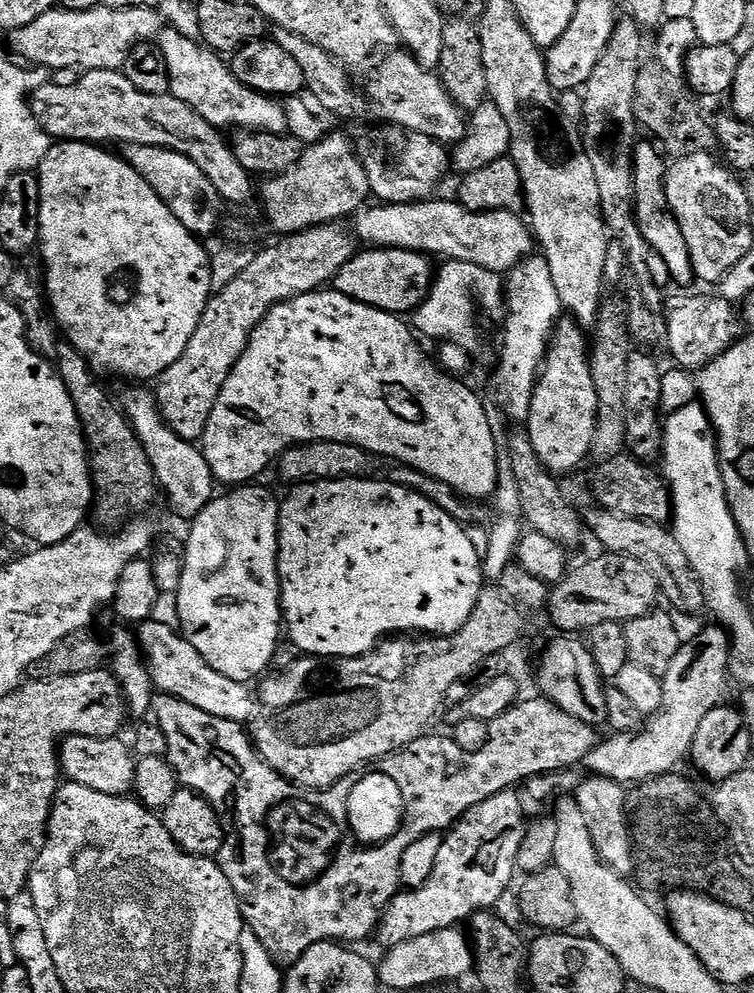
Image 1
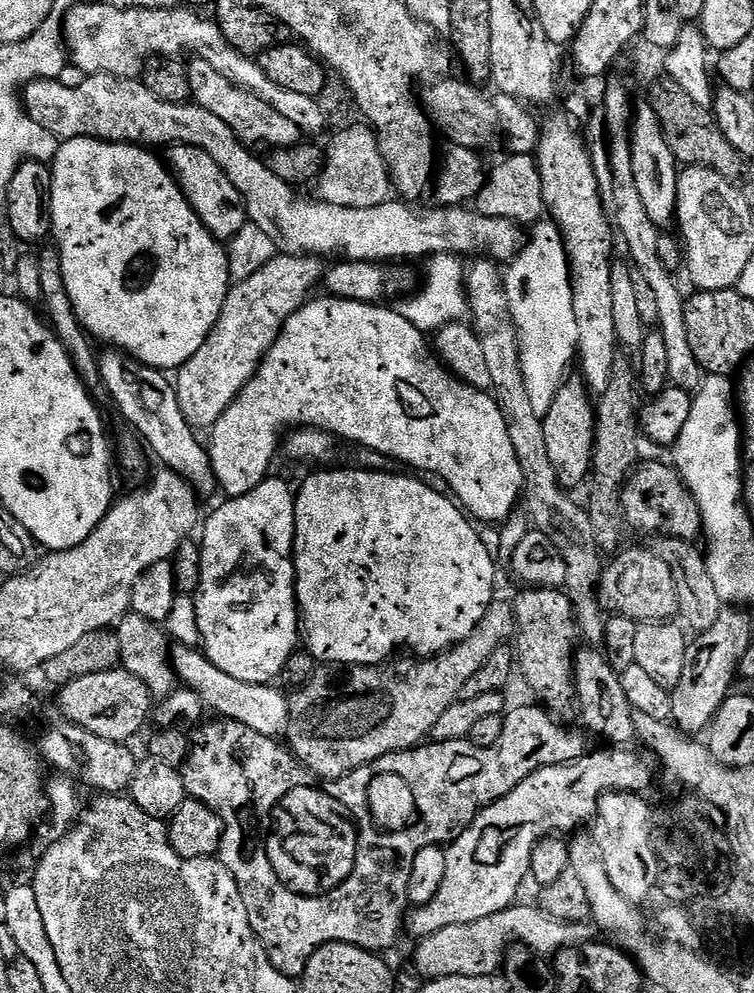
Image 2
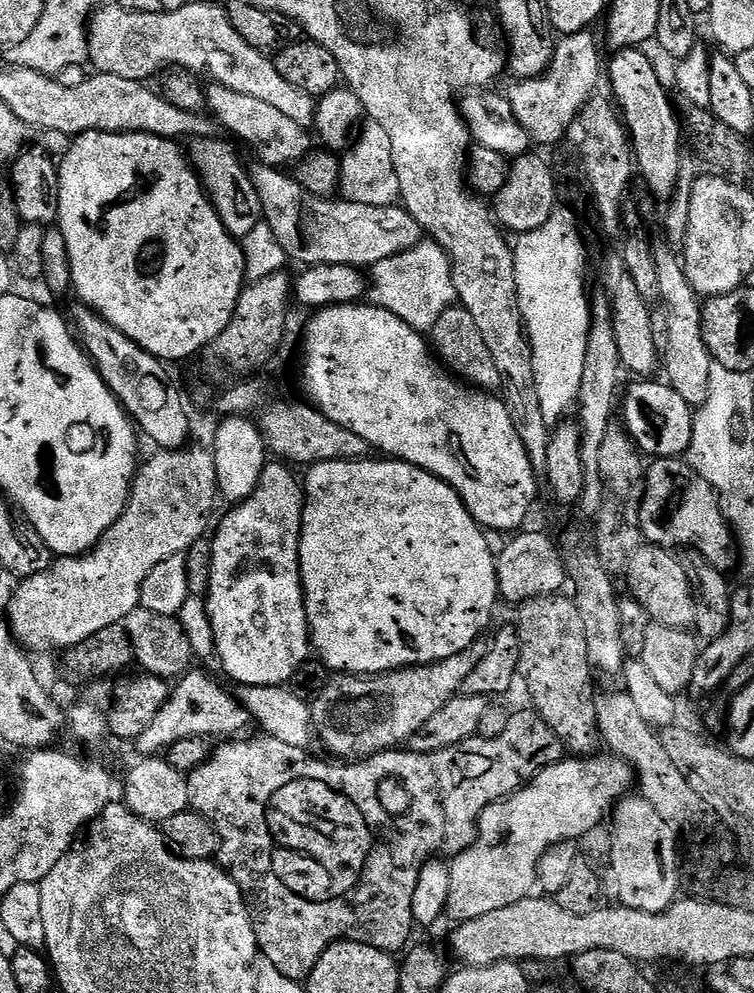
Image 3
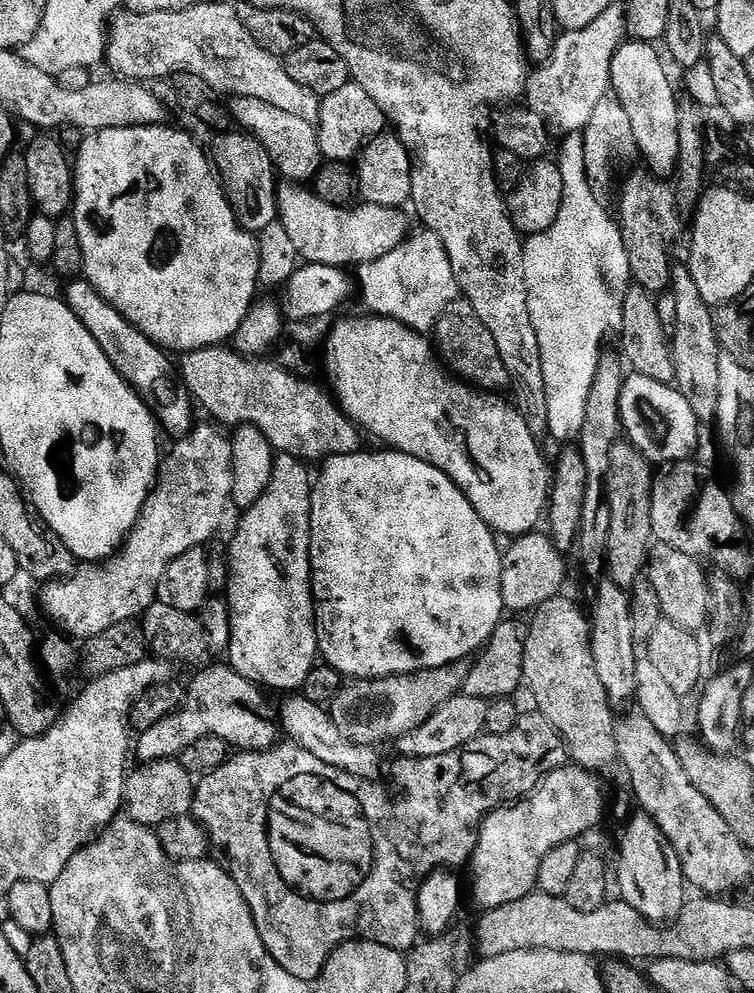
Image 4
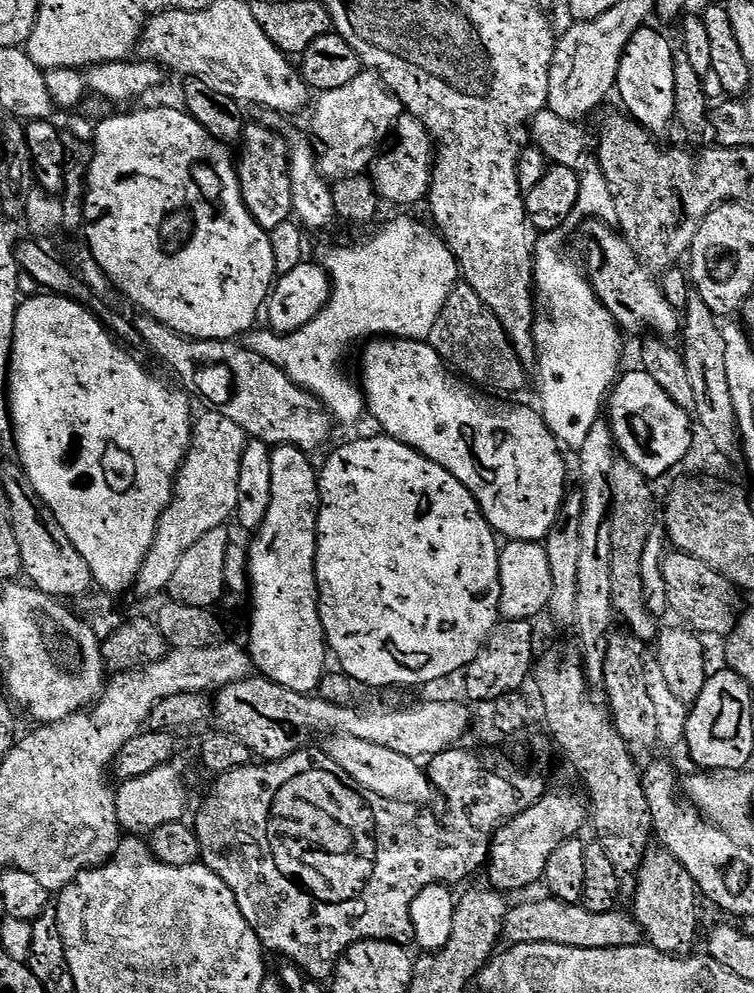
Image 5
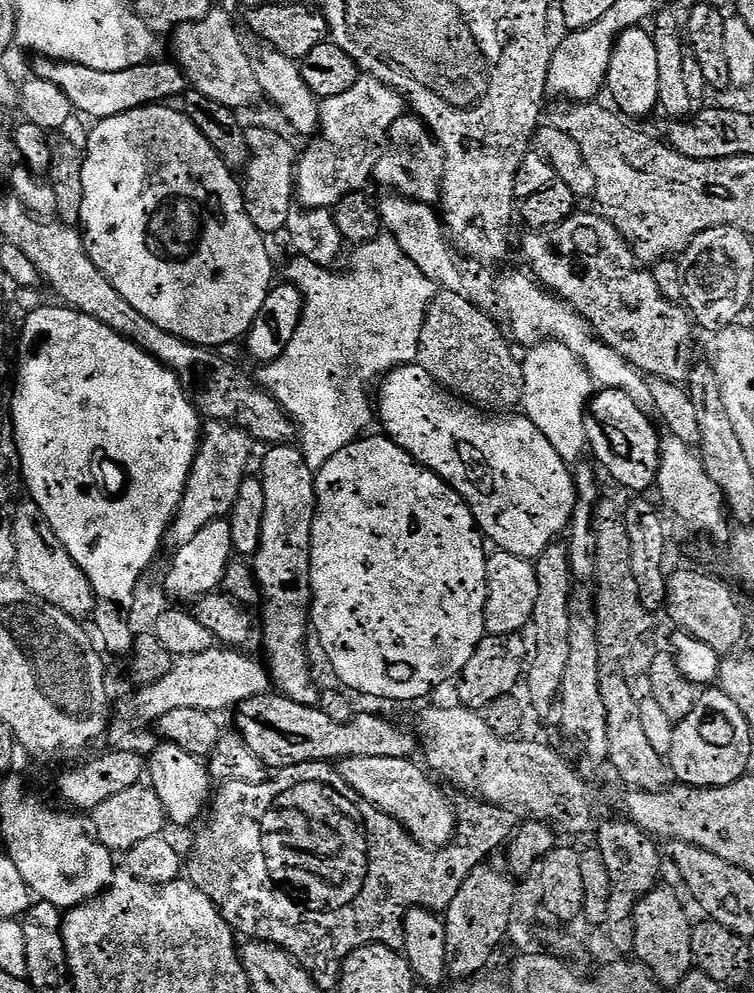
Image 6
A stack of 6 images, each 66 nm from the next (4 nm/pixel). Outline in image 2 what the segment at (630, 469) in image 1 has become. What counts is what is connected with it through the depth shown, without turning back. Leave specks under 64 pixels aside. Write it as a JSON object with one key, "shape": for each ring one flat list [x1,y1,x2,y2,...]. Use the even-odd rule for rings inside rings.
{"shape":[[652,460,649,464,641,463,631,471,620,490,621,507,625,521,640,532,656,532,657,537,676,536,679,540,696,542,701,539,704,523,698,510,694,494,686,486,679,472,671,463,659,464]]}

